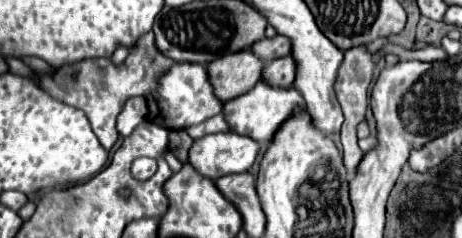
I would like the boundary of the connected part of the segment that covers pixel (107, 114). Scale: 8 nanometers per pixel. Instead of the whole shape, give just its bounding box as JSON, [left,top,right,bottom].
[35,32,177,150]

